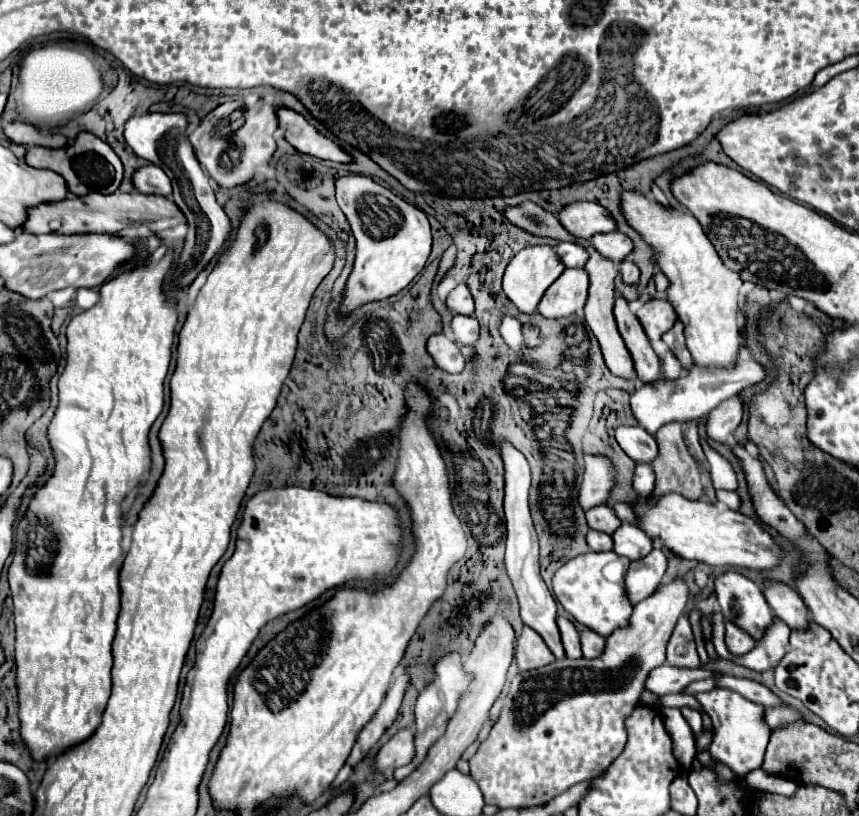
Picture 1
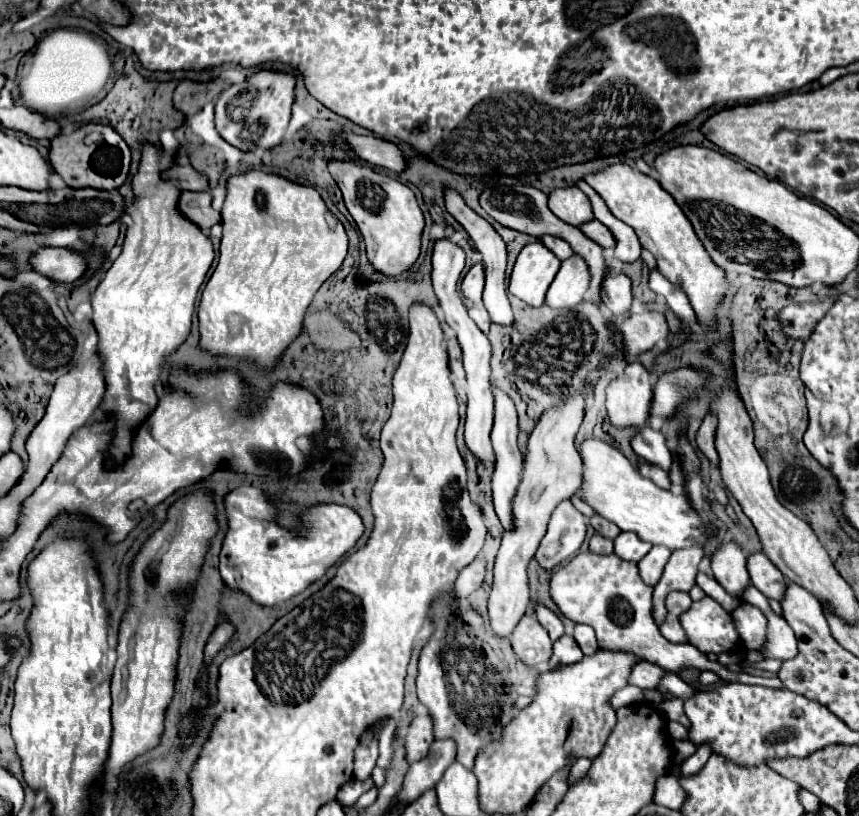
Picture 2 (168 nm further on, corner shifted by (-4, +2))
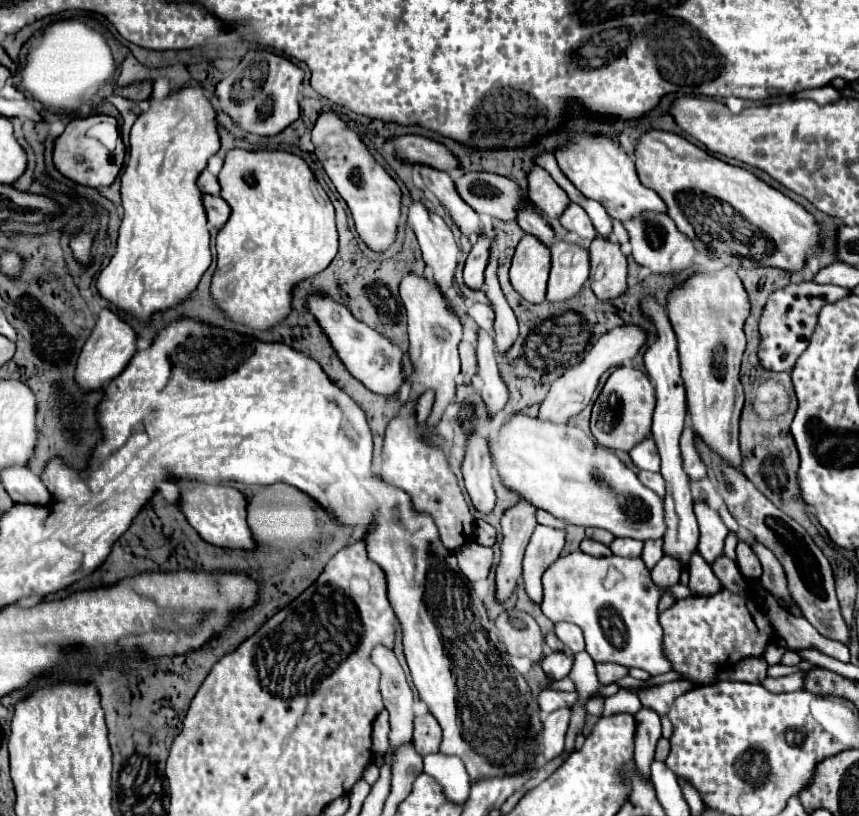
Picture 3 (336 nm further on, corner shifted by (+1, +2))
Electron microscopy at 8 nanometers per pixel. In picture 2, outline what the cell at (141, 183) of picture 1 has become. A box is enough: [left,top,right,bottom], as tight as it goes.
[167,164,209,190]

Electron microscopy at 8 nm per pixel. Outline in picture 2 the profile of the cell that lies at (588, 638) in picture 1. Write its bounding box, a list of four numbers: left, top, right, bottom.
[573,624,597,656]

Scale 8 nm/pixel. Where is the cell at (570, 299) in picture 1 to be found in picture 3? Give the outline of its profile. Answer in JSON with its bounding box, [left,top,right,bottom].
[548,240,590,302]

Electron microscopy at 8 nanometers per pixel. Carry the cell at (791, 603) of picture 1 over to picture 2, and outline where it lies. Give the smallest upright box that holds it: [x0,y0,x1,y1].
[747,552,785,600]

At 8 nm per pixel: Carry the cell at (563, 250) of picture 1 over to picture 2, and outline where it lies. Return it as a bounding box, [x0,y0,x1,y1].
[539,236,573,260]

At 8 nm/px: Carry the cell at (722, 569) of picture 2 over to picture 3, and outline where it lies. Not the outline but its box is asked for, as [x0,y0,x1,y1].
[694,500,728,564]

